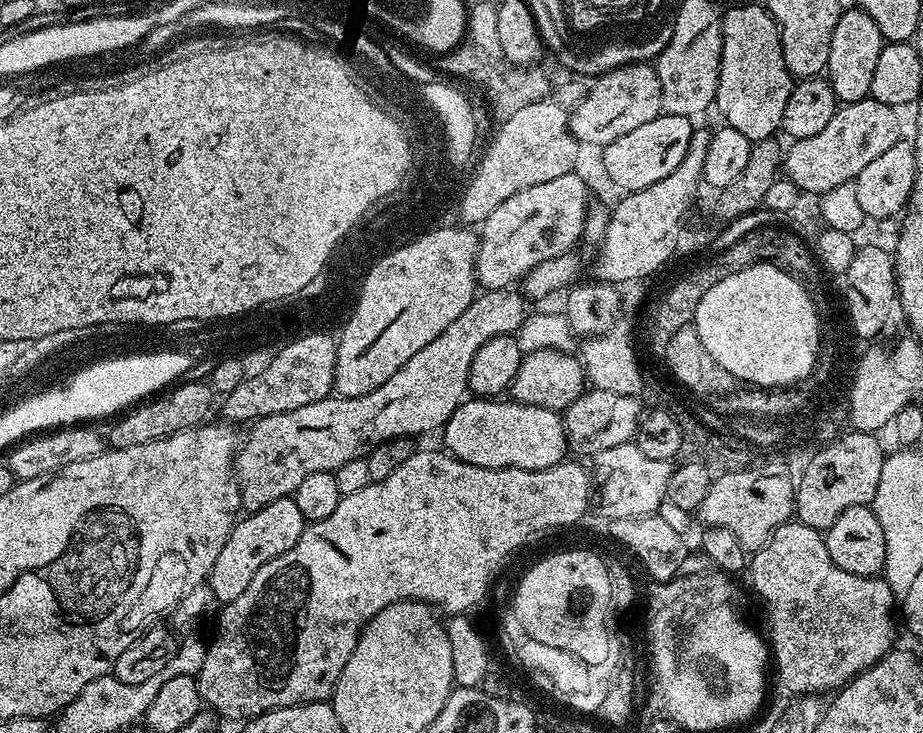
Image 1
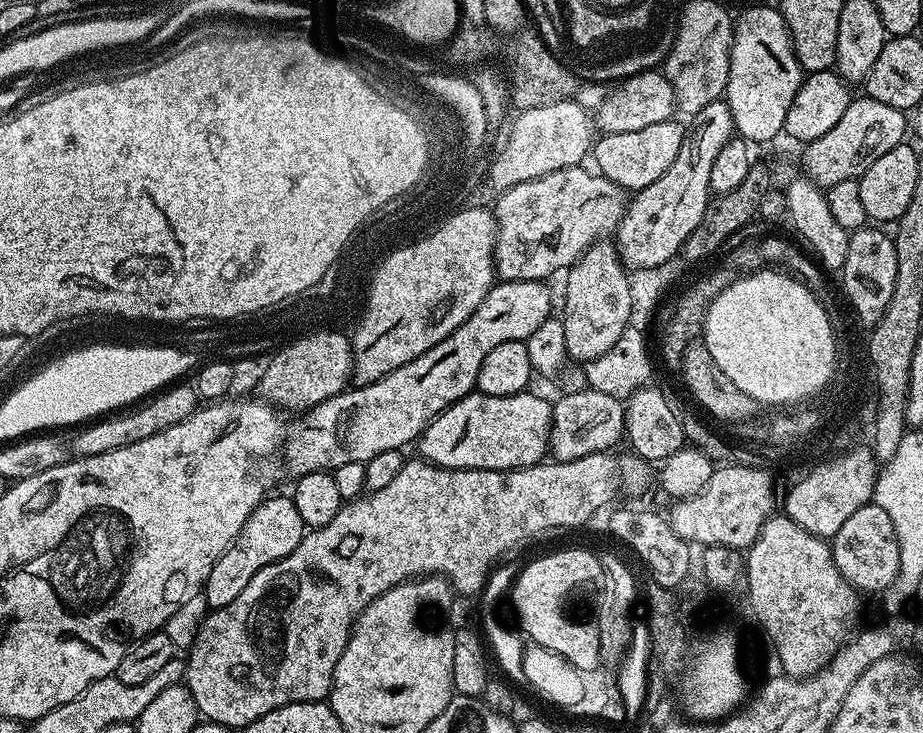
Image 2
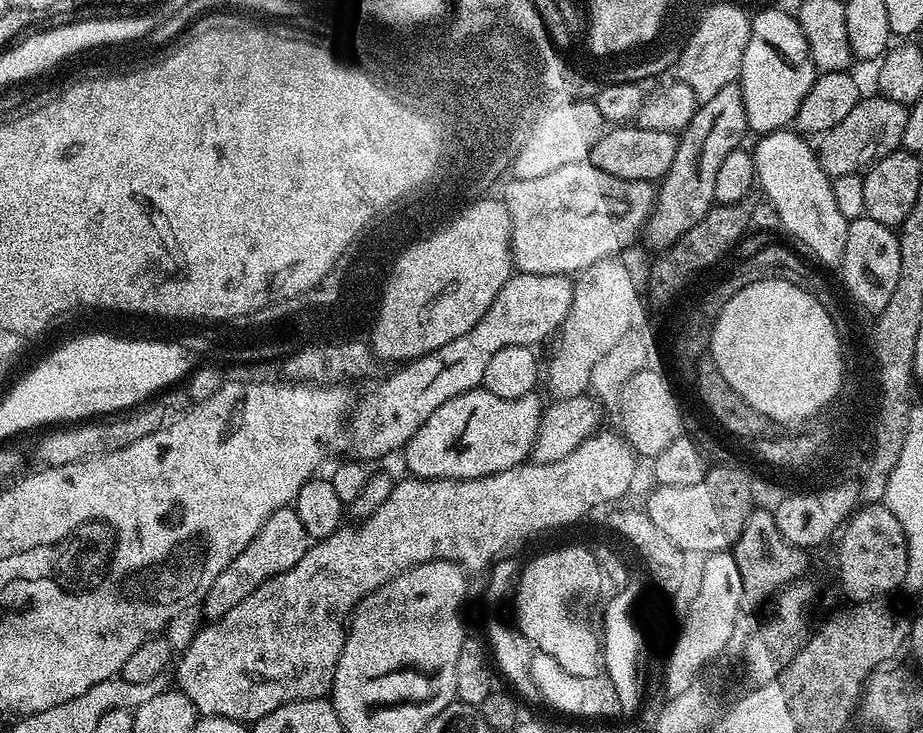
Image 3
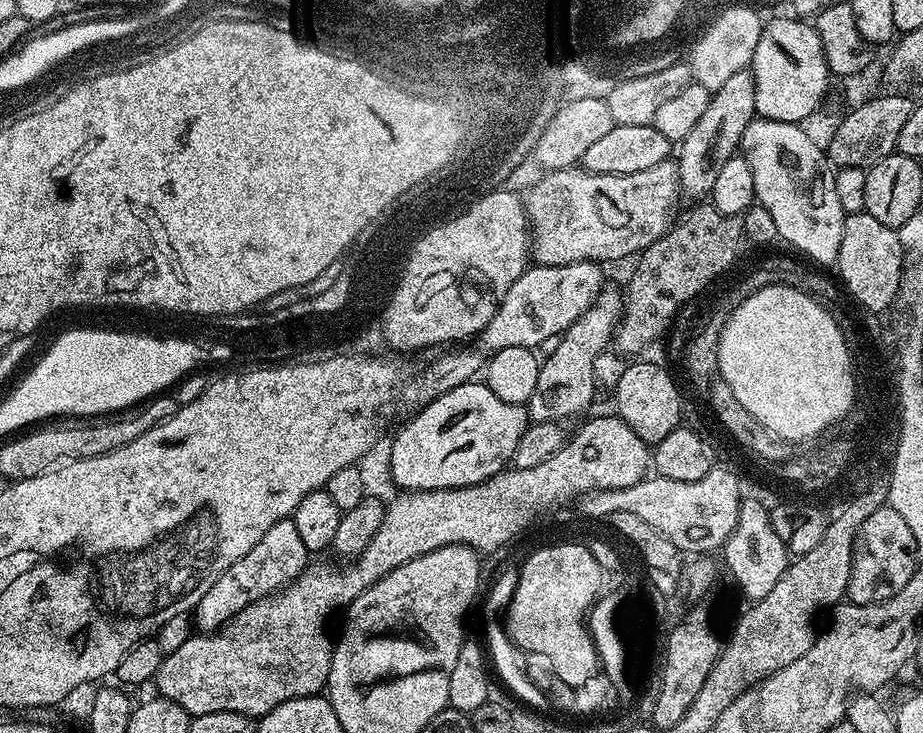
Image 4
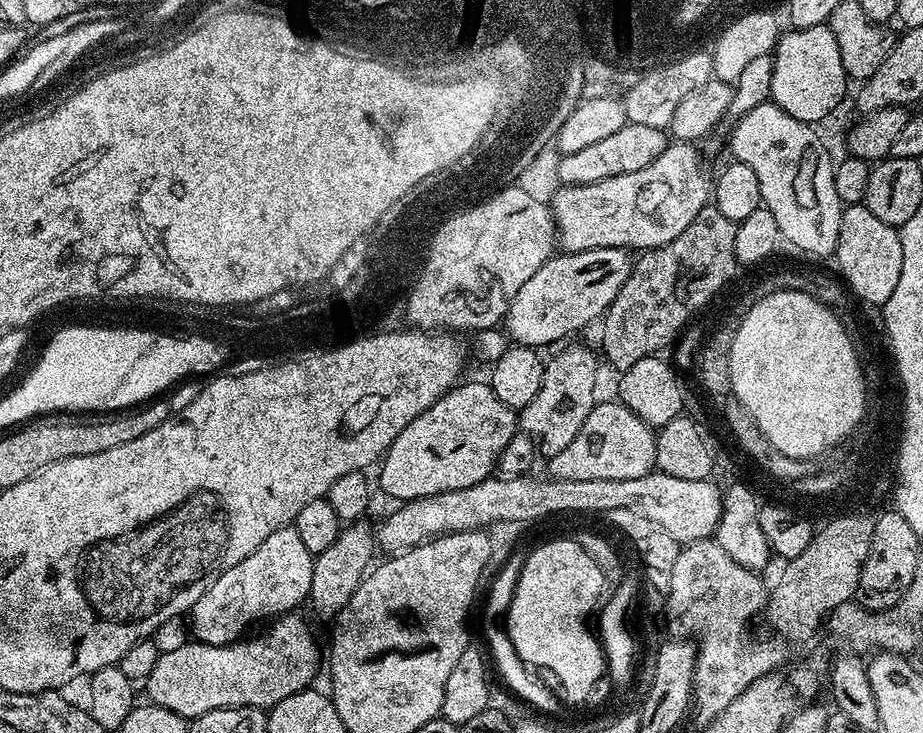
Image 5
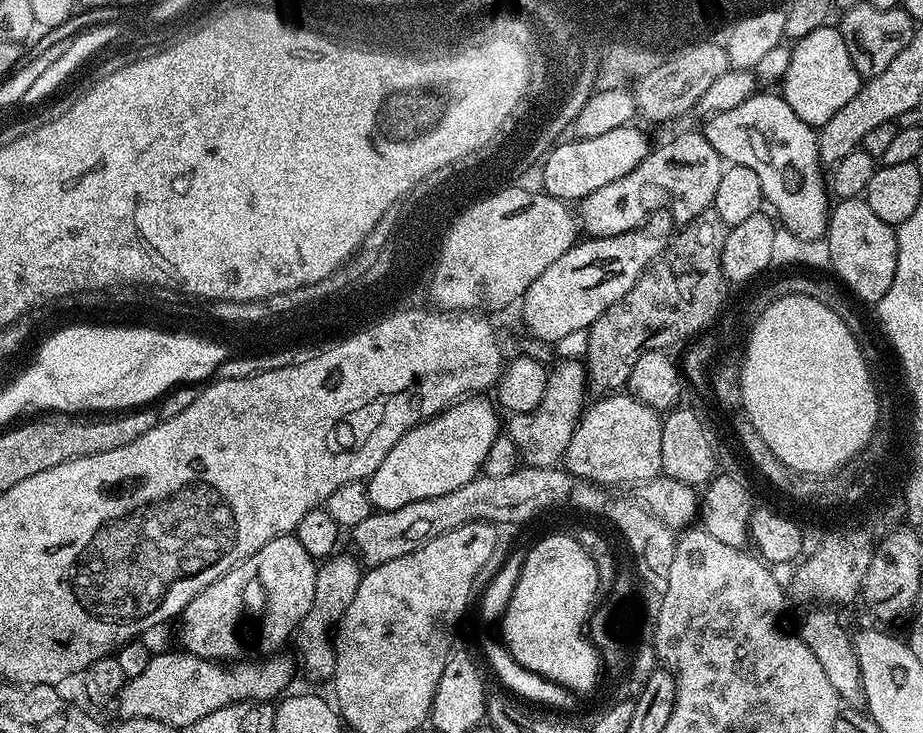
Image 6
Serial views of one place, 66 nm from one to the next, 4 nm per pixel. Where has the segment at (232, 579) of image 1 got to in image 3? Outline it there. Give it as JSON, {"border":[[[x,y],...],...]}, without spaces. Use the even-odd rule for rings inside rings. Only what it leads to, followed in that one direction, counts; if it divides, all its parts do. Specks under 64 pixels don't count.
{"border":[[[295,507],[274,510],[274,514],[270,514],[270,518],[266,518],[266,522],[258,530],[258,534],[254,534],[250,546],[246,546],[246,550],[242,550],[242,554],[238,554],[238,558],[234,558],[234,562],[230,562],[230,566],[226,566],[226,570],[222,570],[218,578],[214,578],[214,586],[210,586],[202,601],[203,615],[209,621],[222,618],[226,610],[234,610],[234,606],[238,606],[242,598],[258,590],[262,582],[290,570],[290,566],[294,566],[294,562],[298,562],[298,558],[306,554],[309,546],[308,535]]]}

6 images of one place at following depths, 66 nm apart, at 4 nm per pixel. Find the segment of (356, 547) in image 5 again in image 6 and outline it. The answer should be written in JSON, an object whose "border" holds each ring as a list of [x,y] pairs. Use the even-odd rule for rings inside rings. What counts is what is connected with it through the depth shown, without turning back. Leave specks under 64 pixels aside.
{"border":[[[333,555],[318,567],[315,578],[314,598],[298,629],[302,662],[308,679],[314,682],[329,681],[336,665],[335,630],[357,594],[362,570],[353,556]]]}

